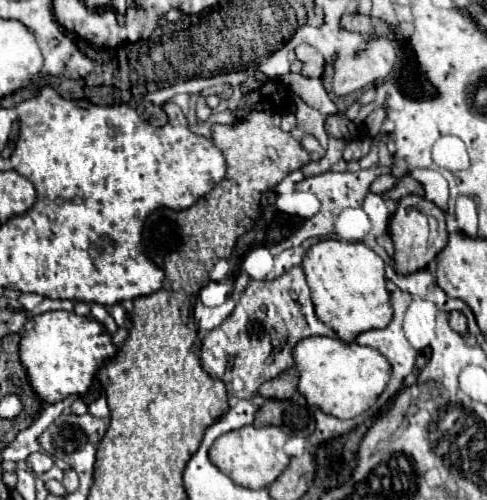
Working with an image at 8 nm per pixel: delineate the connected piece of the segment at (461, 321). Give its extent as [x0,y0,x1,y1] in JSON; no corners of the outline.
[450,312,466,334]

